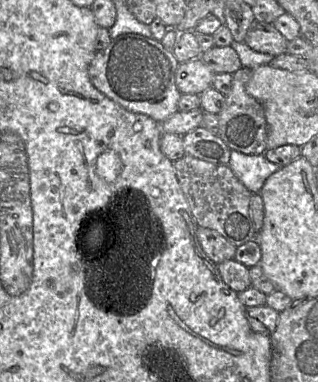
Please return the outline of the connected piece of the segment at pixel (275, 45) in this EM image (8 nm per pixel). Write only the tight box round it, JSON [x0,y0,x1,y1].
[244,18,286,57]

